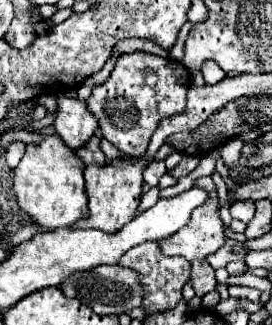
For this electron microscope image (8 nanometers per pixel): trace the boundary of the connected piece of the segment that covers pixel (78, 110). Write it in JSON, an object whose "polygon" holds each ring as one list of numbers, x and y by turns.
{"polygon":[[60,95,54,129,68,147,80,149,98,129,98,119,86,109,84,101]]}

